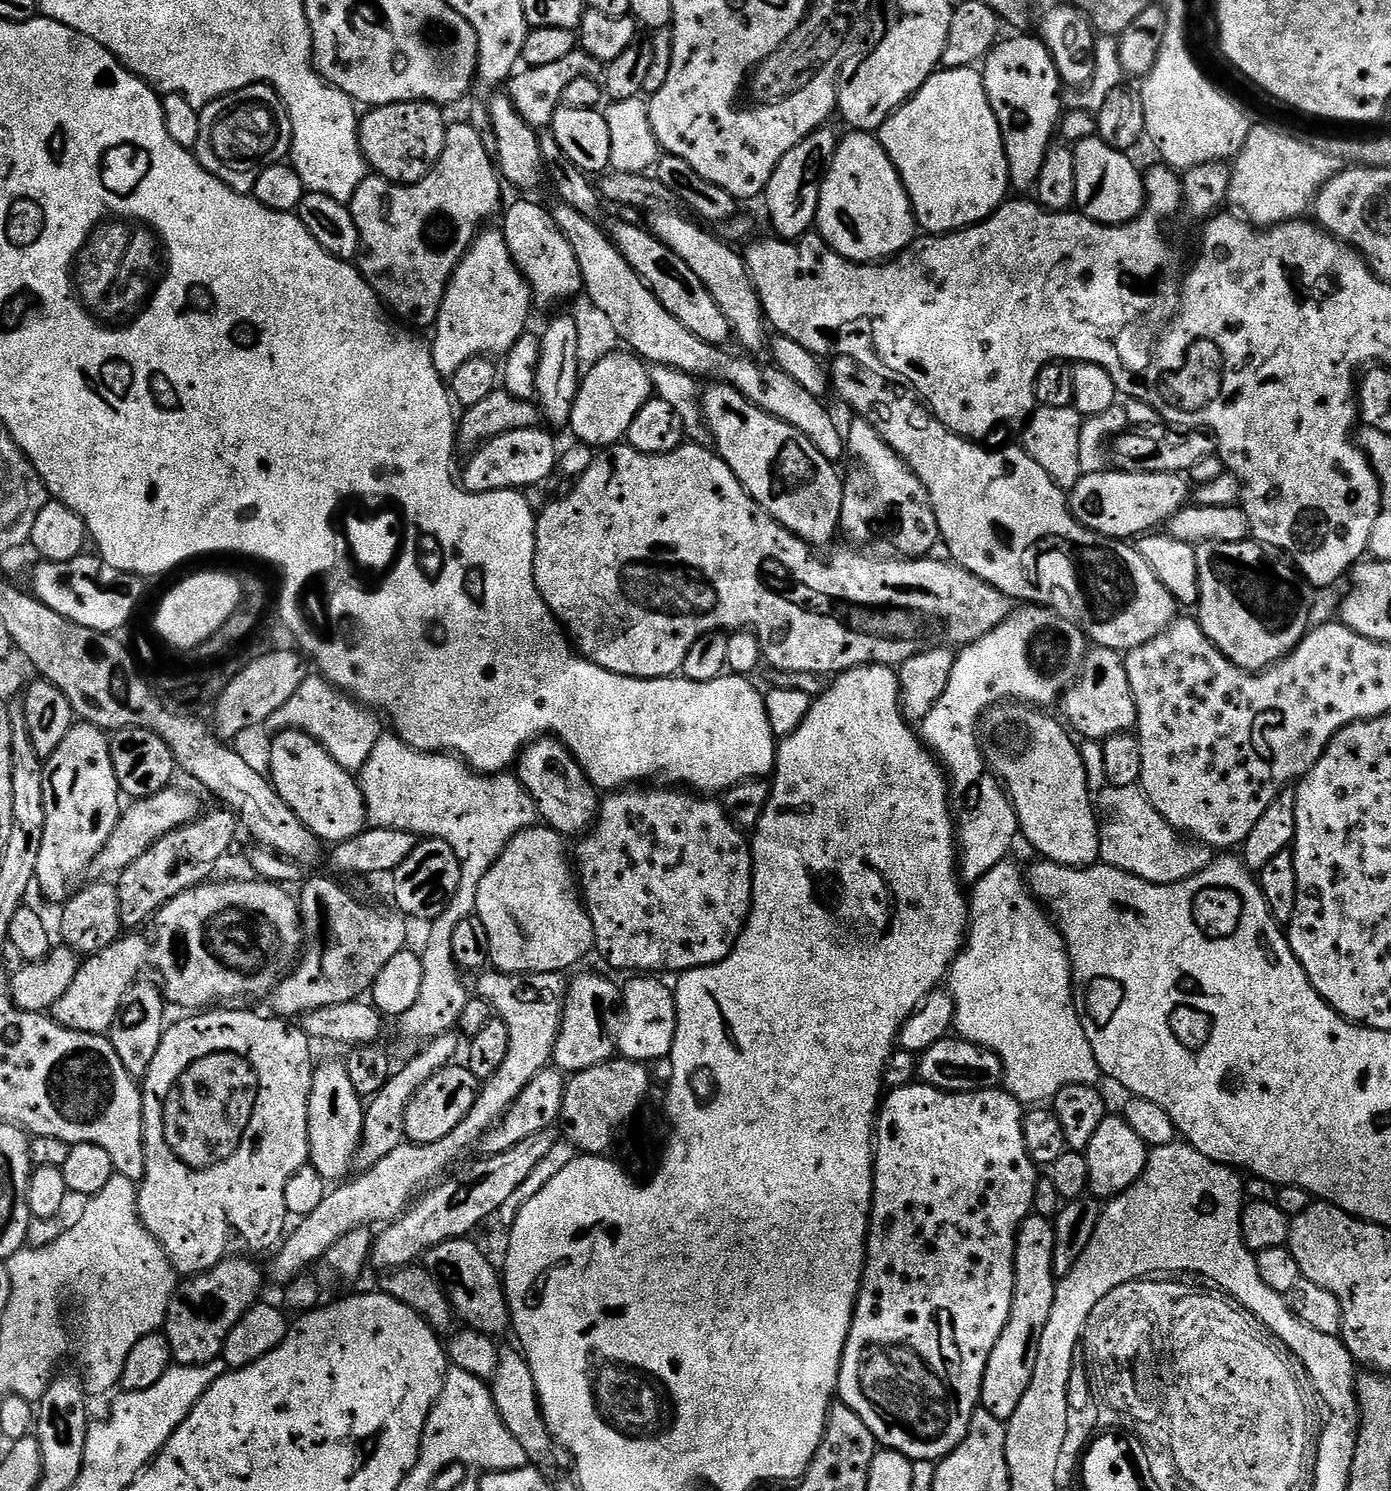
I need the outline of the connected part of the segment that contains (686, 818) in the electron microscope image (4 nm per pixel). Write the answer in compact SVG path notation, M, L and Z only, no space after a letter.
M632 786L603 797L594 827L579 841L581 844L576 848L576 856L574 852L574 868L578 873L578 888L582 893L583 903L594 926L595 955L600 955L610 967L617 968L620 972L632 972L628 974L679 974L692 968L717 964L732 955L738 938L744 932L744 925L748 923L748 913L752 911L752 849L745 833L734 827L719 799L705 798L703 795L677 790L672 786L652 787L656 786Z

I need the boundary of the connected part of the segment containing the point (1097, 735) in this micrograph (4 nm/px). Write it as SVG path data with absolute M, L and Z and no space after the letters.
M1093 647L1088 653L1087 660L1084 661L1084 667L1076 683L1062 697L1063 708L1065 714L1068 715L1067 723L1071 731L1081 732L1086 738L1085 741L1103 742L1131 733L1136 726L1136 703L1134 694L1130 690L1130 678L1126 678L1124 656L1109 648Z

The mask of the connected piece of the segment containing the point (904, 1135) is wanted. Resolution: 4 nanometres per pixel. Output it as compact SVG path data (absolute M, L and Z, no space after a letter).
M923 1082L893 1088L883 1097L874 1133L874 1167L872 1170L872 1222L868 1225L868 1258L864 1262L864 1281L856 1300L850 1334L840 1359L839 1403L850 1406L874 1434L881 1449L889 1448L915 1461L939 1462L966 1438L970 1418L980 1403L982 1378L994 1342L1006 1330L1014 1298L1014 1258L1016 1231L1033 1211L1038 1165L1026 1150L1024 1137L1025 1105L1000 1088L981 1092L943 1092Z

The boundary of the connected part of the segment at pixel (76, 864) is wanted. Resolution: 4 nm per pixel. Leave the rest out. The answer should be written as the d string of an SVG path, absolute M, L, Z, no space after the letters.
M87 722L73 723L71 730L62 738L58 750L44 762L42 778L42 798L46 801L46 834L42 838L42 850L38 853L38 870L35 887L55 906L63 905L72 893L81 887L87 873L98 854L106 846L114 826L118 826L122 815L120 783L114 774L112 745L105 729Z

